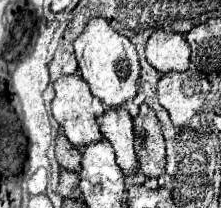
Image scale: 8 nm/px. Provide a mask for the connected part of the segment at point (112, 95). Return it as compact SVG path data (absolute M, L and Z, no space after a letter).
M94 16L82 34L74 40L74 54L80 64L80 76L88 82L94 96L98 96L106 106L122 106L136 96L136 82L140 76L140 62L134 44L118 34L104 16Z

